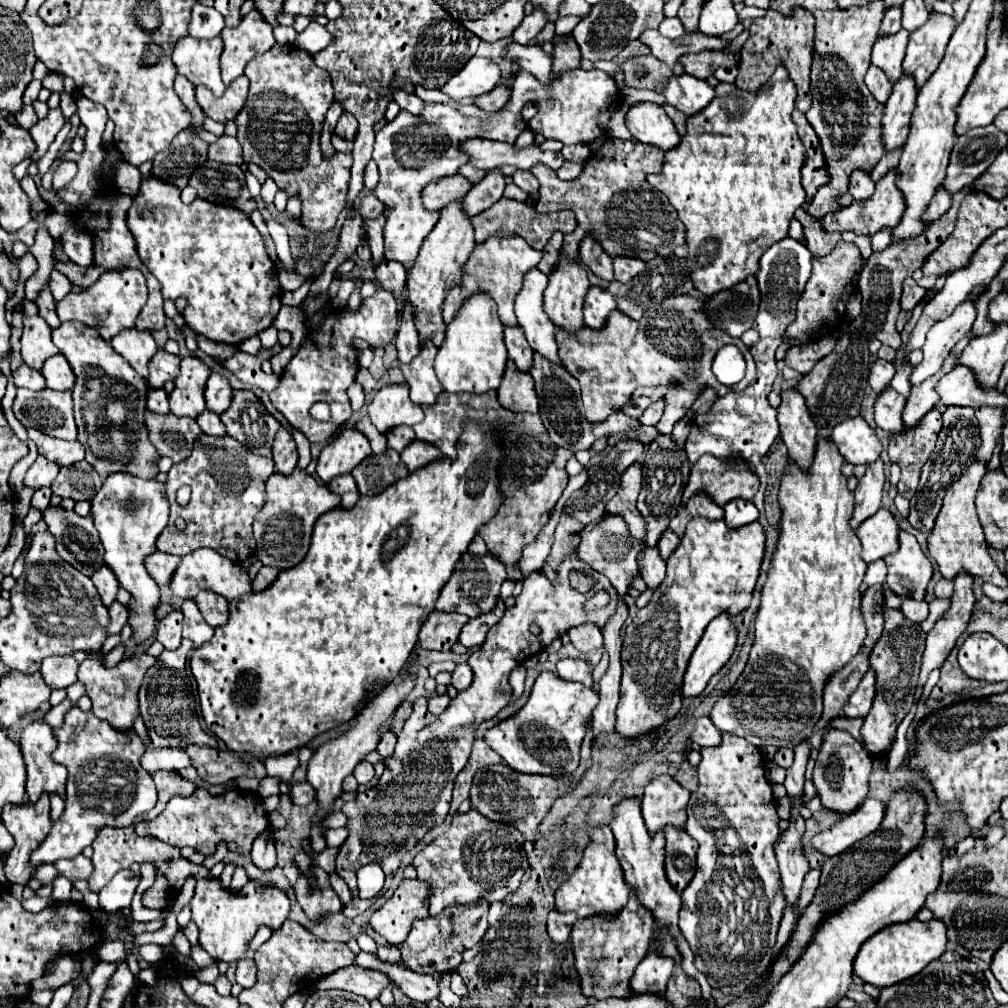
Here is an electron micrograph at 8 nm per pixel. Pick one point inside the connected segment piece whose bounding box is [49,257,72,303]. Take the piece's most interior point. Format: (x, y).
(60, 286)

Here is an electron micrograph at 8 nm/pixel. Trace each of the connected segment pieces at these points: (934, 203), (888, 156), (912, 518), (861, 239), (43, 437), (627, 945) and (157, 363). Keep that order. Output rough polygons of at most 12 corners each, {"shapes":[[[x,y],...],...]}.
{"shapes":[[[943,188],[935,192],[923,218],[933,222],[951,208],[951,196]],[[901,148],[885,152],[885,156],[869,172],[877,182],[899,162]],[[947,406],[909,522],[929,532],[947,486],[975,462],[973,410]],[[856,236],[853,243],[859,248],[865,263],[873,253],[871,237]],[[29,430],[47,460],[71,466],[85,460],[79,440],[67,442]],[[631,890],[609,918],[571,930],[583,994],[631,994],[649,950],[651,910]],[[159,348],[149,362],[149,386],[179,374],[179,356]]]}

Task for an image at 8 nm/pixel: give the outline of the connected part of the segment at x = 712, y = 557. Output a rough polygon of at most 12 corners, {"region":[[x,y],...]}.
{"region":[[695,516],[625,630],[615,728],[681,710],[707,624],[749,606],[759,522]]}

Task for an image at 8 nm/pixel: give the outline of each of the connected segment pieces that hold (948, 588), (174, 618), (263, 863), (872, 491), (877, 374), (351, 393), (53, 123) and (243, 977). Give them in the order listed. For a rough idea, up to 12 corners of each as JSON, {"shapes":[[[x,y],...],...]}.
{"shapes":[[[941,579],[935,587],[937,598],[949,599],[954,582]],[[179,610],[169,612],[157,630],[157,640],[175,650],[181,644]],[[255,838],[251,856],[261,870],[275,866],[271,838]],[[869,464],[855,488],[851,526],[881,508],[883,466]],[[875,360],[869,384],[875,392],[889,386],[895,376],[893,362]],[[355,381],[347,390],[353,411],[365,403],[362,386]],[[49,110],[47,118],[29,130],[39,146],[33,158],[47,152],[65,118],[61,110]],[[251,958],[237,962],[235,978],[243,988],[255,984],[255,962]]]}

